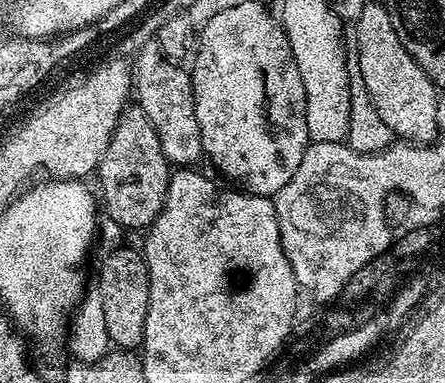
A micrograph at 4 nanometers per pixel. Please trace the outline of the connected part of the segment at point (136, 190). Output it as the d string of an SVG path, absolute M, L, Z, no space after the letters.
M128 106L119 116L109 145L101 156L99 174L107 219L124 230L151 228L166 202L170 165L162 154L155 126L139 106Z

